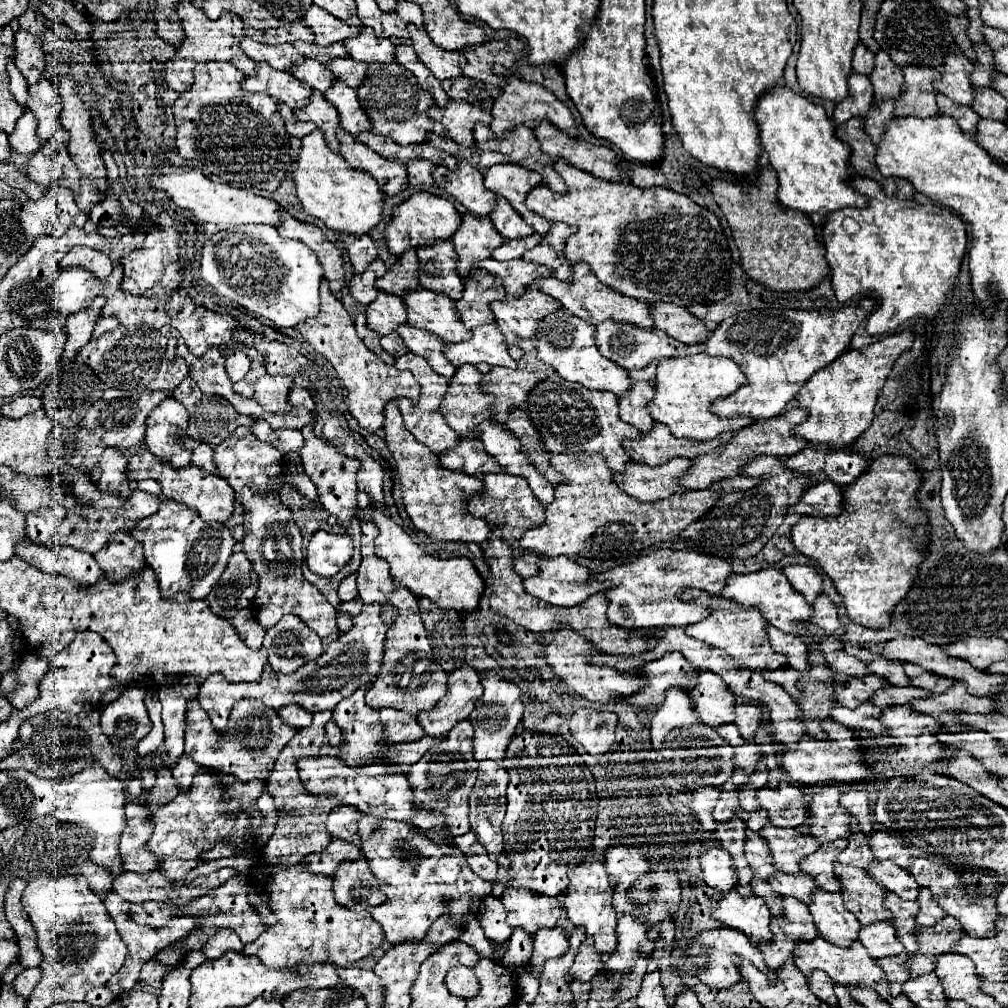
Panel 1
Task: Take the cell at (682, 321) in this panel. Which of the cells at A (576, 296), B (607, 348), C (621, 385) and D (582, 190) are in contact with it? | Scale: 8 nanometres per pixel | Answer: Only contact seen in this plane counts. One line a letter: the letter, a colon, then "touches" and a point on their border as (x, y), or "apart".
A: touches (650, 315)
B: touches (661, 330)
C: apart
D: touches (667, 302)

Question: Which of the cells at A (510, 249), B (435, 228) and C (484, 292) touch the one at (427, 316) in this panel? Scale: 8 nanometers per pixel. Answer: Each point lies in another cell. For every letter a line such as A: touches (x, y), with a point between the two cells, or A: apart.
A: apart
B: apart
C: touches (460, 318)

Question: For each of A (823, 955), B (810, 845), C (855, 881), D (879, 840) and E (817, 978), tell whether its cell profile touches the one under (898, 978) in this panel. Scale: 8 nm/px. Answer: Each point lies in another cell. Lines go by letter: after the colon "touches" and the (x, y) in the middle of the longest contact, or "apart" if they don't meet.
A: touches (885, 976)
B: apart
C: apart
D: apart
E: apart

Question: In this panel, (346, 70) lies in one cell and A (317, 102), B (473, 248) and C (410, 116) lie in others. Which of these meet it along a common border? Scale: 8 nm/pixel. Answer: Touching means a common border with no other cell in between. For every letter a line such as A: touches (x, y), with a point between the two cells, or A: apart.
A: apart
B: apart
C: touches (365, 76)

